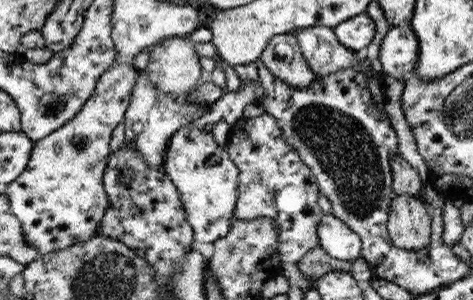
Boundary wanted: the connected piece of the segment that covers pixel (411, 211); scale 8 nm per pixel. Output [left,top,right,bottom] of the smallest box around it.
[388,194,432,251]

